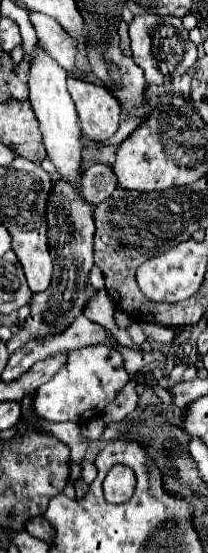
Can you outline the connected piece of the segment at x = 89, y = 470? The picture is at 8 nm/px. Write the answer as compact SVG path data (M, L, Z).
M83 460L83 462L81 462L81 480L87 482L89 485L95 480L96 476L97 468L95 468L95 464L89 462L89 460Z

